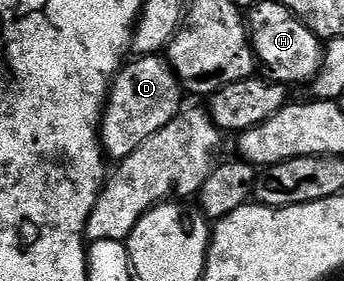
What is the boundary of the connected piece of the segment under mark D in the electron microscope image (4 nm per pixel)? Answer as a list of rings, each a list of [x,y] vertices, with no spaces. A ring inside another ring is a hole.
[[[159,55],[136,56],[134,60],[128,60],[116,73],[103,110],[101,140],[106,156],[116,162],[136,153],[141,143],[157,135],[185,105],[185,90],[170,61]]]

